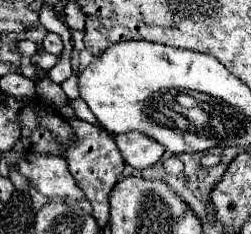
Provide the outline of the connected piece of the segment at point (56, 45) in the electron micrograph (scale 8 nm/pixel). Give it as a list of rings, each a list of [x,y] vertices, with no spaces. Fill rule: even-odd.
[[[47,33],[45,41],[43,41],[43,49],[45,49],[47,53],[61,55],[61,53],[63,53],[63,41],[61,41],[61,37],[55,35],[55,33]]]

